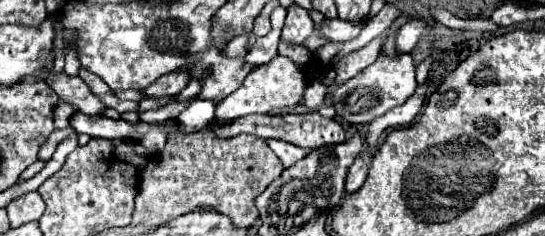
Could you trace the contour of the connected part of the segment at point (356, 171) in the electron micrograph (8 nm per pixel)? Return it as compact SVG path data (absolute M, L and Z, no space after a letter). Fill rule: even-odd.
M355 158L353 166L349 168L349 174L347 174L345 190L347 190L347 192L357 192L357 190L365 184L367 172L369 172L369 166L365 164L365 160L363 160L363 158Z

